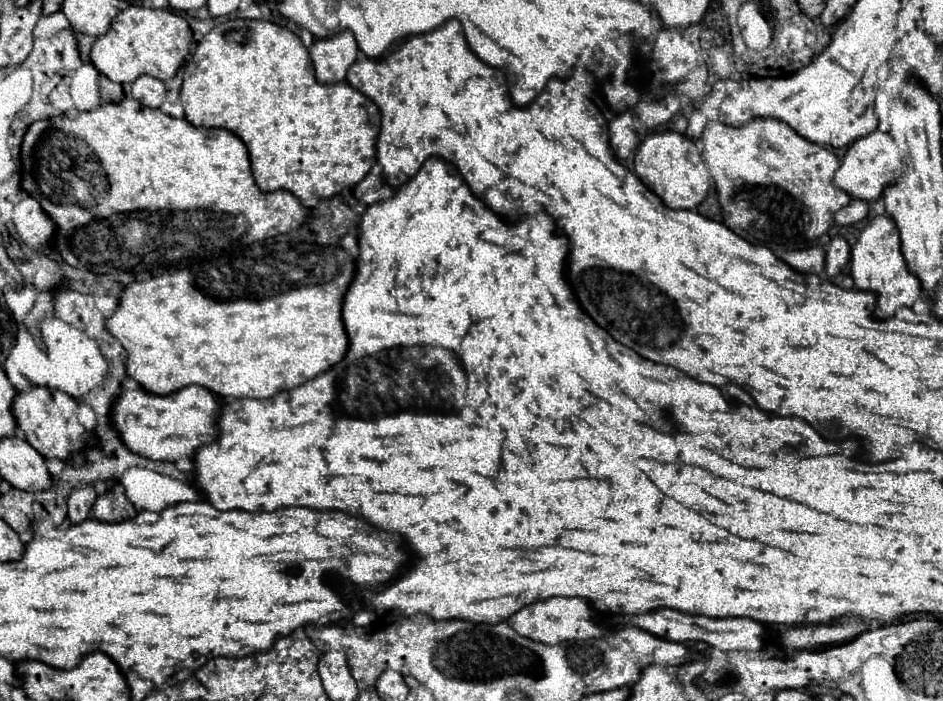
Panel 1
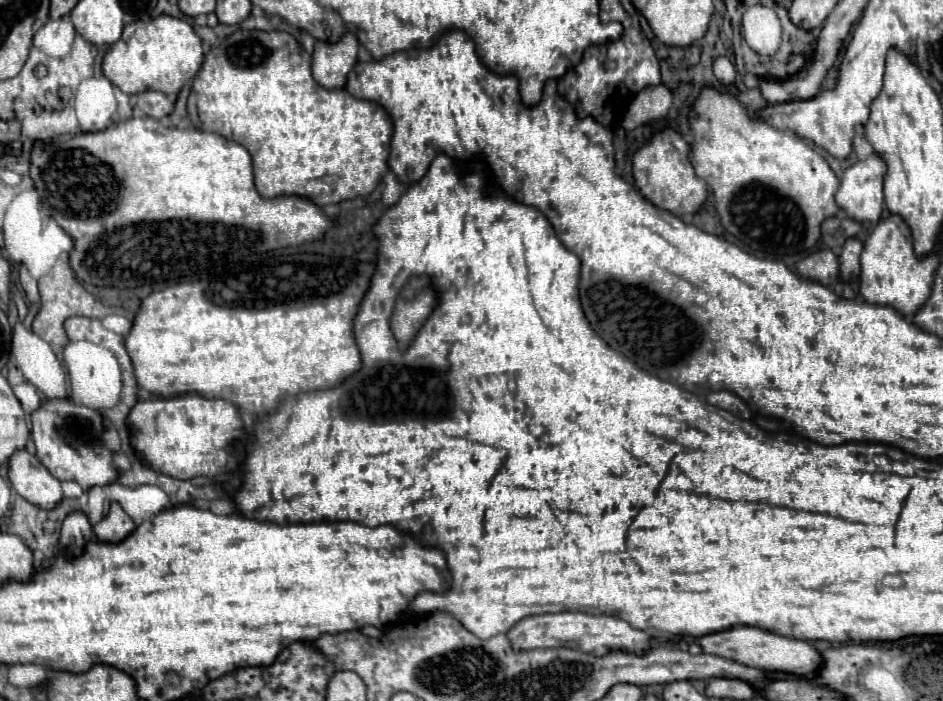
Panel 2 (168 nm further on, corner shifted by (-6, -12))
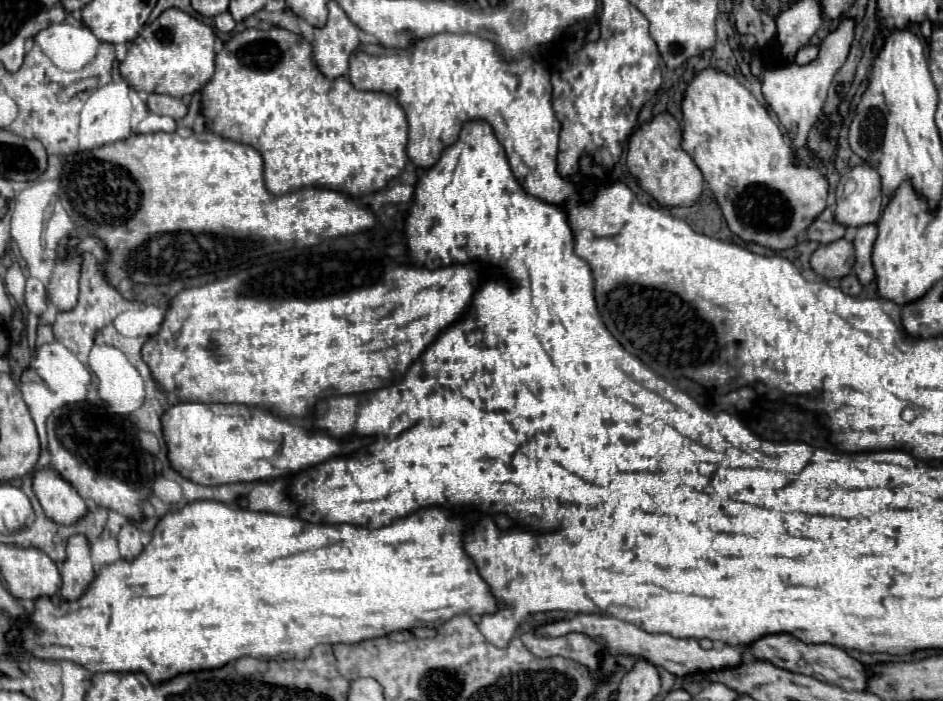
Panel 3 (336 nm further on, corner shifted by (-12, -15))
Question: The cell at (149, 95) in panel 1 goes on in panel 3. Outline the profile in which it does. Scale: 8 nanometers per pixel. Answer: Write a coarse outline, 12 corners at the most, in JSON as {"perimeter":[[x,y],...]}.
{"perimeter":[[148,94],[154,114],[184,118],[188,108],[180,98]]}

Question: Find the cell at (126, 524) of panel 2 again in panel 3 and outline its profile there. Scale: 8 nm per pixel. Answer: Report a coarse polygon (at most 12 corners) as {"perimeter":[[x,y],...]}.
{"perimeter":[[128,522],[118,534],[124,560],[142,552],[140,530]]}

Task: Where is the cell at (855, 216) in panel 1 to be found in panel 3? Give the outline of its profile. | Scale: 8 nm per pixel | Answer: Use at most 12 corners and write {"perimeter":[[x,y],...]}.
{"perimeter":[[824,213],[806,230],[808,240],[830,244],[844,236],[844,226]]}

